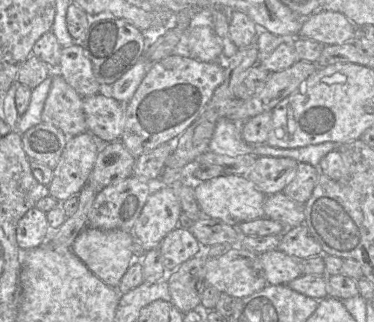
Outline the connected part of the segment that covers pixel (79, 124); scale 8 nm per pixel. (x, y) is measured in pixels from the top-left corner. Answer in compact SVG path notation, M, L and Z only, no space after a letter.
M52 71L51 76L51 87L41 116L42 122L59 128L68 138L87 132L84 98L57 71Z

